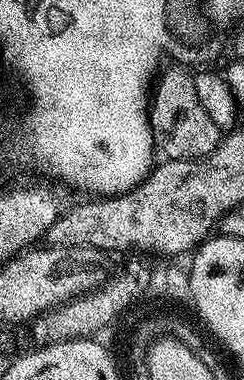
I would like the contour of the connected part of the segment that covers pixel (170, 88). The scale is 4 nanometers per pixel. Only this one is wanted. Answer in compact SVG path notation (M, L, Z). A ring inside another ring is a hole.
M170 68L157 77L148 111L155 149L169 160L193 160L209 154L222 137L222 132L202 108L193 75L182 68Z

